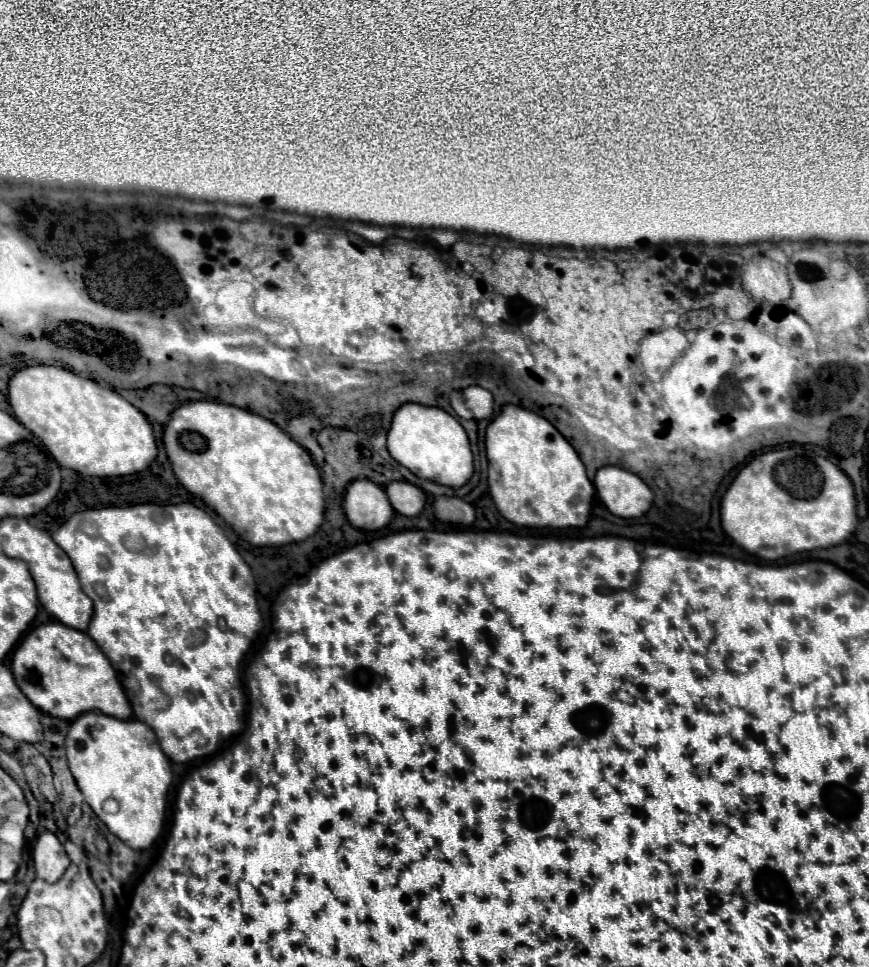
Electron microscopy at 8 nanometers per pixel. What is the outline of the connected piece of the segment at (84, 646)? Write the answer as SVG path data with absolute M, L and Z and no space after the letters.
M60 622L42 624L26 634L12 654L10 670L22 694L52 718L72 722L84 712L104 712L120 720L132 716L130 702L116 672L98 644L88 634Z

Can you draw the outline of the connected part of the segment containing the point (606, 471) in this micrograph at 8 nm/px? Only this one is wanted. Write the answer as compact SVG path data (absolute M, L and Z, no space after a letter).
M604 466L594 478L596 492L606 508L620 518L638 518L652 504L652 490L632 472L618 466Z

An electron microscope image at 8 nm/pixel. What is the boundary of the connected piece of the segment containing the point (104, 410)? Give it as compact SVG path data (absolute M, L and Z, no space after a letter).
M28 366L16 372L8 386L8 402L16 420L42 440L62 468L84 476L128 476L142 472L158 448L146 416L118 392L94 380L80 378L58 366Z

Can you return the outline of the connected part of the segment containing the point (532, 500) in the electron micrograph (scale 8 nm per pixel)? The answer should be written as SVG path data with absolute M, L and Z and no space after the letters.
M506 406L502 414L486 430L486 456L488 456L488 486L498 512L516 526L526 528L582 528L588 522L594 498L594 486L586 476L586 468L570 442L542 416Z

